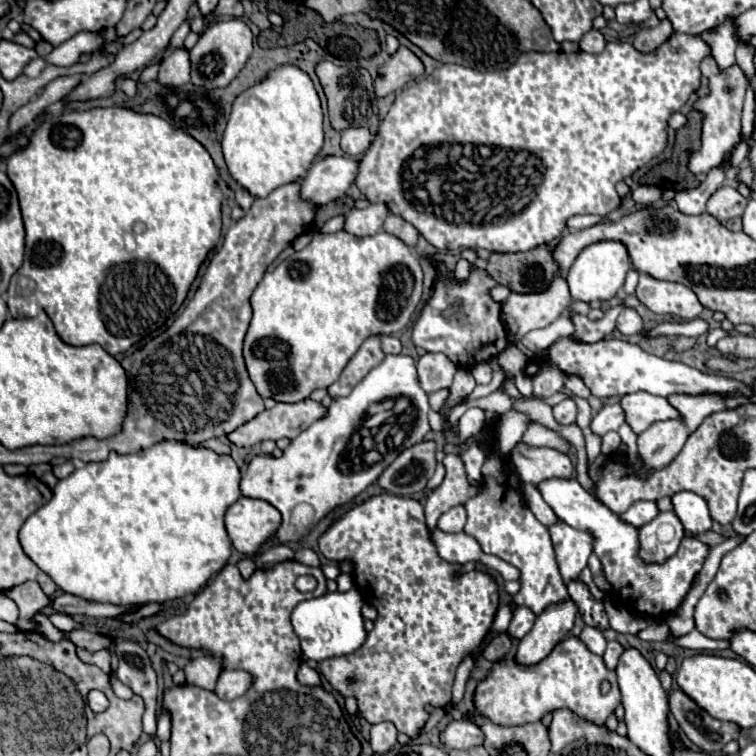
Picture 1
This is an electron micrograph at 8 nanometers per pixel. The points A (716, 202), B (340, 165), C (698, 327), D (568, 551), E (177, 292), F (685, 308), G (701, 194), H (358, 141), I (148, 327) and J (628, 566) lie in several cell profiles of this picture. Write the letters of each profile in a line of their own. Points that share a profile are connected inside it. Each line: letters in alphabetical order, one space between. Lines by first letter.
A
B
C
D
E I
F
G
H
J

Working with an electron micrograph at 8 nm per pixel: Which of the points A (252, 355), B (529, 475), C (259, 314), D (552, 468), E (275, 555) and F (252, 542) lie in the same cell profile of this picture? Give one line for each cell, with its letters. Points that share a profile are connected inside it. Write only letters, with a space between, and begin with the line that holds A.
A C
B D
E
F

